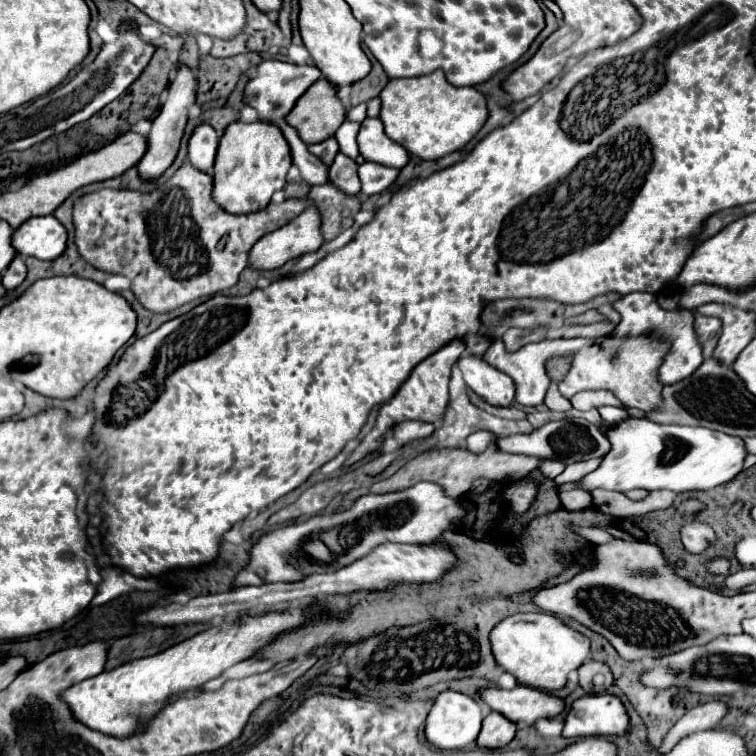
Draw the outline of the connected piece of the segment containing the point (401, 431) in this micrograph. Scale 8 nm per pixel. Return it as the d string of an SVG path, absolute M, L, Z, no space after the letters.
M405 421L393 427L393 437L399 441L399 445L405 445L413 439L429 437L435 431L433 423L421 423L421 421Z

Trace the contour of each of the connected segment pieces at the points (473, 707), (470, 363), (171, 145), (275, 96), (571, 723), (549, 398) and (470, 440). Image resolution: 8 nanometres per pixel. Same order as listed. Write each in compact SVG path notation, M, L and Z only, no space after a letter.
M445 691L435 699L425 735L437 749L463 749L477 739L481 721L481 707L473 697Z
M477 355L459 359L459 369L469 389L473 389L487 403L497 407L509 407L515 397L515 383L509 375L491 367Z
M177 63L175 79L169 85L169 93L167 93L167 99L163 103L161 113L153 121L153 129L151 129L151 133L147 137L147 151L145 151L143 159L139 161L139 175L141 177L155 179L155 177L159 177L173 163L173 159L177 155L177 149L179 149L179 141L181 141L183 131L185 131L187 109L195 101L195 89L197 89L197 79L195 79L193 71L189 67Z
M263 61L257 67L257 75L255 79L251 79L245 85L245 93L243 93L243 103L251 105L257 113L261 121L269 121L269 123L277 123L281 125L287 117L287 113L293 109L295 101L321 77L321 71L317 67L309 67L309 65L293 65L293 63L285 63L285 61Z
M609 693L585 695L575 699L563 725L563 737L587 737L587 735L625 735L629 729L629 717L619 697Z
M549 387L545 393L545 405L553 411L569 411L571 403L557 391L557 387Z
M475 431L475 433L471 433L467 439L465 439L465 445L467 445L467 449L469 451L473 451L473 453L481 453L481 451L485 451L489 445L493 445L495 443L495 435L491 433L491 431Z

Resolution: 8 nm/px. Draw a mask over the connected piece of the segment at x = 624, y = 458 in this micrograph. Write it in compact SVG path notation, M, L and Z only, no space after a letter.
M625 419L609 429L611 451L605 455L599 469L583 477L579 483L593 491L597 487L611 491L629 489L669 489L673 493L707 491L733 481L743 471L747 457L745 441L721 431L687 425L661 425L647 419Z

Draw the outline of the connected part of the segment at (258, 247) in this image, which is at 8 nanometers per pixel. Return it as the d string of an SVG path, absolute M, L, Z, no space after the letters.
M311 207L285 227L259 239L249 255L249 265L253 269L277 269L303 253L317 251L323 241L319 211Z

